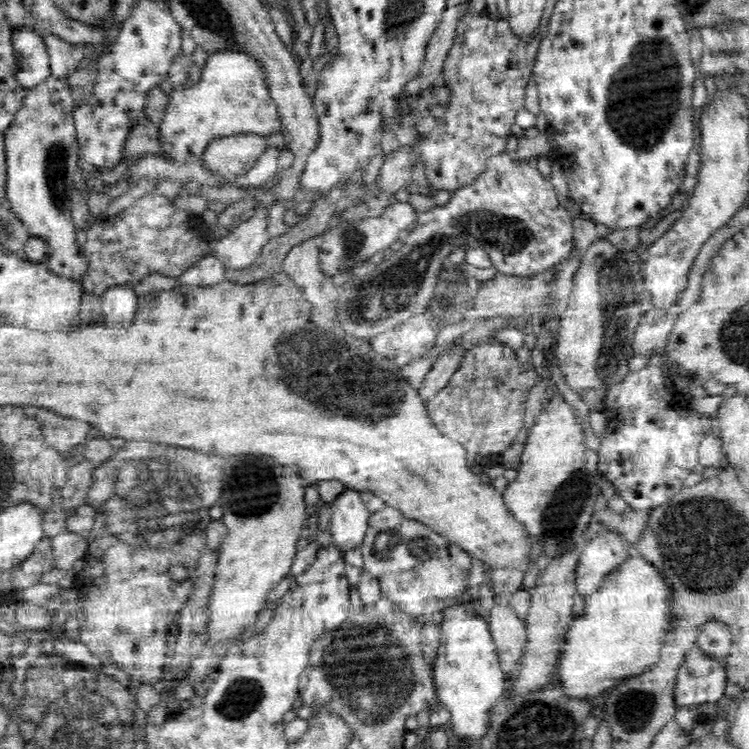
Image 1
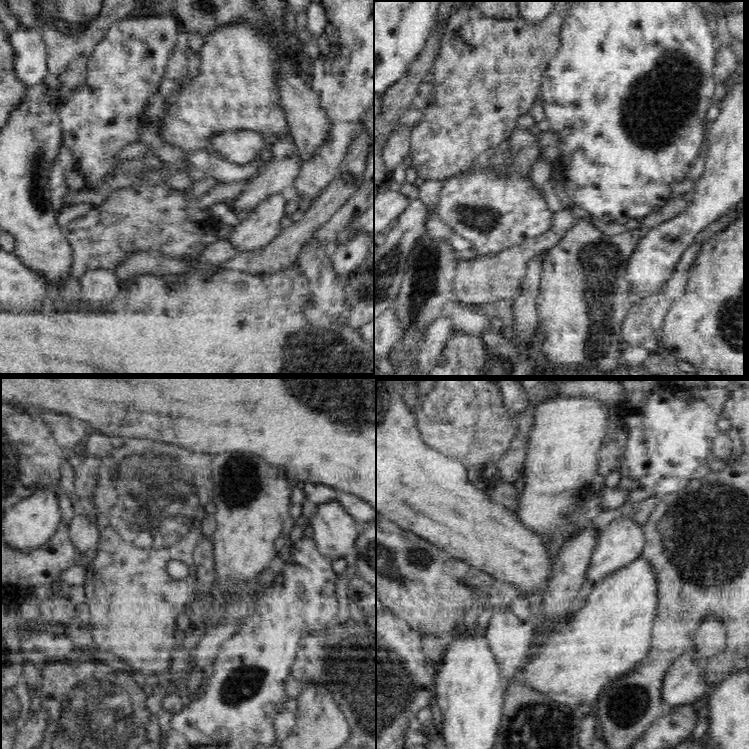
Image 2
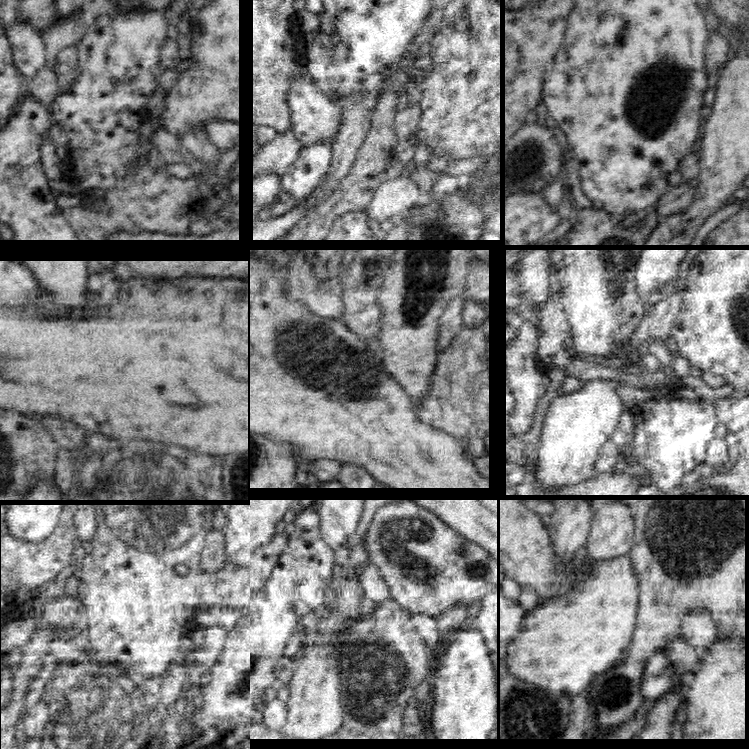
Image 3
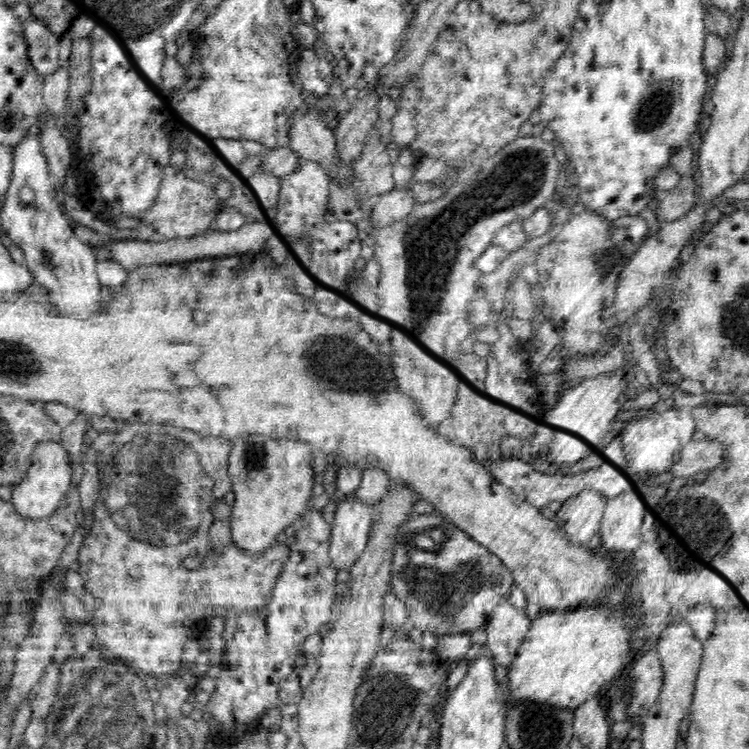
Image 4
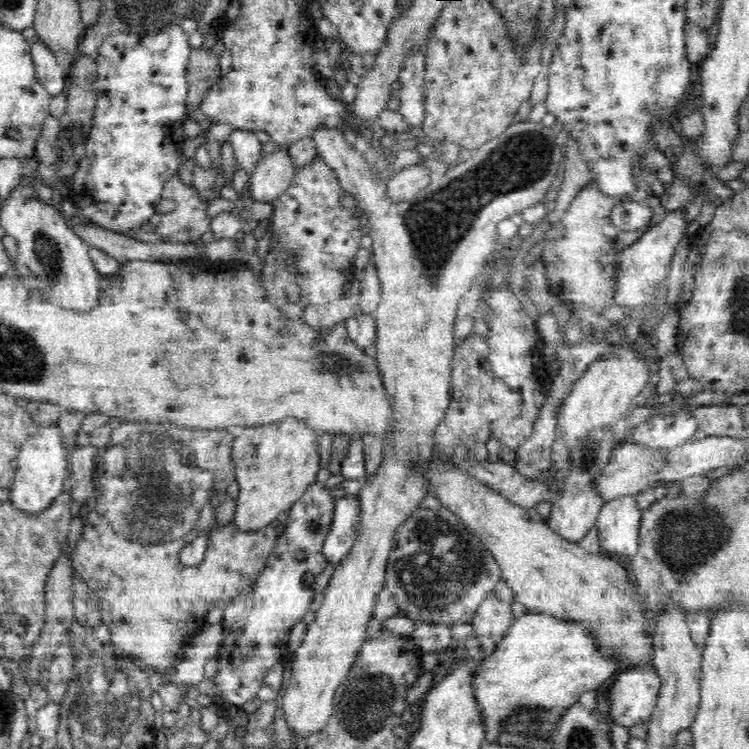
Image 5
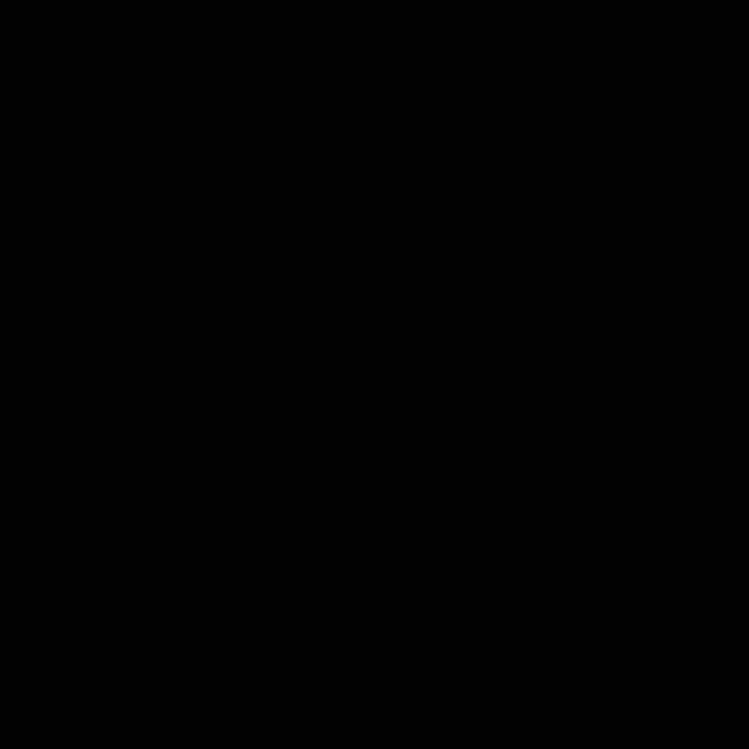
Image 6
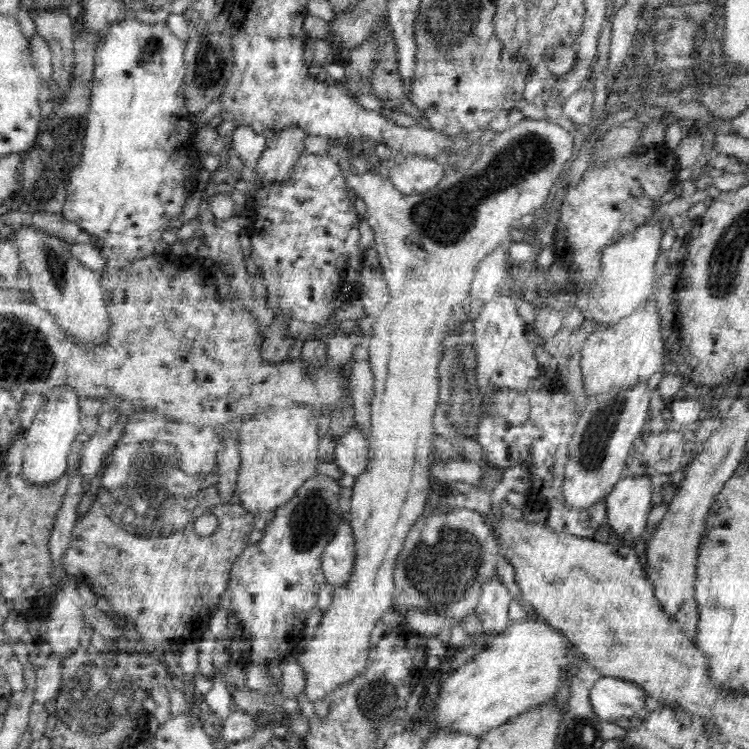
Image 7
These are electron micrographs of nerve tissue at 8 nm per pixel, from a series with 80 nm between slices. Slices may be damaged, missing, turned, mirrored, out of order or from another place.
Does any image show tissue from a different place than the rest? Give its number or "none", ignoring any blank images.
none

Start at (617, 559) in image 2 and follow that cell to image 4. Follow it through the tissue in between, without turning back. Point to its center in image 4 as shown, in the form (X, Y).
(621, 528)

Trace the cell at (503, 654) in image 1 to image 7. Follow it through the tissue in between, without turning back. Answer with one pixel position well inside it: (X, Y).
(495, 599)

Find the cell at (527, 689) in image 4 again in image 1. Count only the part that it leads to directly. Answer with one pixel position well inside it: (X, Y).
(621, 637)

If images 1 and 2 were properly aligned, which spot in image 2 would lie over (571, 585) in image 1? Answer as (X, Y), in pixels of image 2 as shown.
(575, 589)

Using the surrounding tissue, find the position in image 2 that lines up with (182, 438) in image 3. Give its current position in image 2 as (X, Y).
(178, 435)

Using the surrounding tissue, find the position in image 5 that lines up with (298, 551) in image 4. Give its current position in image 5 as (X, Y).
(295, 540)

